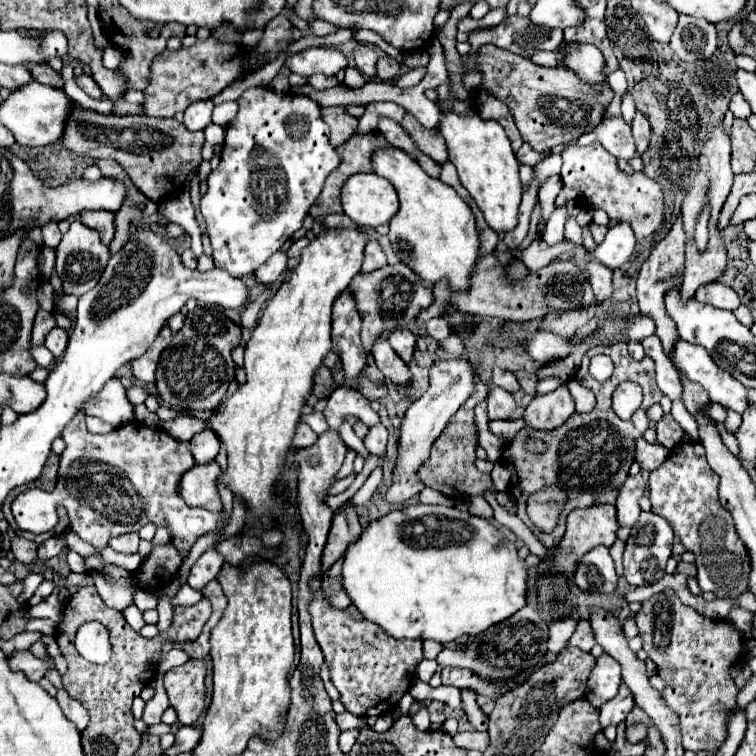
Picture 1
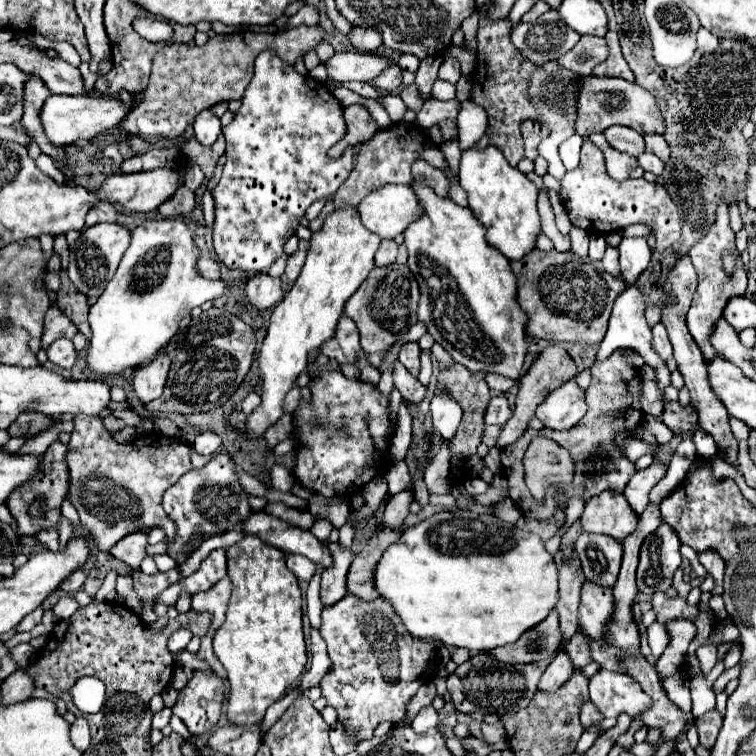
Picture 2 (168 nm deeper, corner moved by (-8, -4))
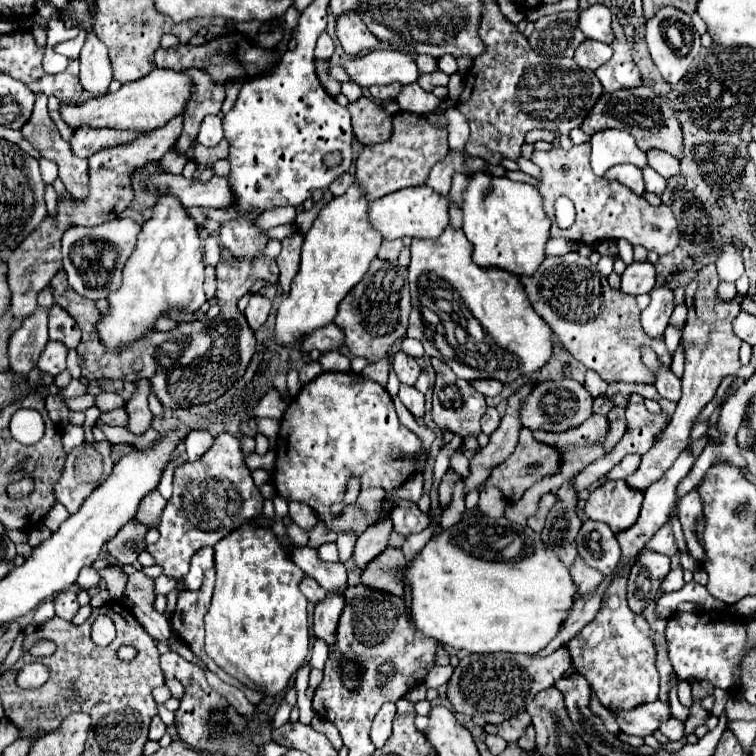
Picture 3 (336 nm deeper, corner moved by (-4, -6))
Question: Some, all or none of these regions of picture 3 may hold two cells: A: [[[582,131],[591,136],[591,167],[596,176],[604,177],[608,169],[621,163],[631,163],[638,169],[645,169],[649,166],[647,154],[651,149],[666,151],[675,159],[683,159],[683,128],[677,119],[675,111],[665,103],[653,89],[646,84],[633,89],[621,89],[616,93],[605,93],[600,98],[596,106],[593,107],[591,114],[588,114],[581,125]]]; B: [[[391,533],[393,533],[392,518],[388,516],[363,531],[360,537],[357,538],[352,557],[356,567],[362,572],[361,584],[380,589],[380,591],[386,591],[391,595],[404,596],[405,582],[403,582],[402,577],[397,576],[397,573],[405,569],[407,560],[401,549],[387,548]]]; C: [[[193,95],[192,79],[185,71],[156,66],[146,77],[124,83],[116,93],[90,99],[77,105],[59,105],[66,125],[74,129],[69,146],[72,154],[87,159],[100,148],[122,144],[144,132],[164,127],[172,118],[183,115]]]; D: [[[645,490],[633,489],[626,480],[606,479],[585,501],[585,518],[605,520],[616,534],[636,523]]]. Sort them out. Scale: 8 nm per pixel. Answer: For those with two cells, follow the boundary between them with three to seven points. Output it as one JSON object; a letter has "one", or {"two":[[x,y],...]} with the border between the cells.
{"A":{"two":[[590,135],[603,128],[623,128],[633,138],[635,144],[647,153]]},"B":{"two":[[386,548],[373,559],[362,572]]},"C":{"two":[[74,130],[80,126],[89,125],[109,129],[130,129],[139,133]]},"D":"one"}

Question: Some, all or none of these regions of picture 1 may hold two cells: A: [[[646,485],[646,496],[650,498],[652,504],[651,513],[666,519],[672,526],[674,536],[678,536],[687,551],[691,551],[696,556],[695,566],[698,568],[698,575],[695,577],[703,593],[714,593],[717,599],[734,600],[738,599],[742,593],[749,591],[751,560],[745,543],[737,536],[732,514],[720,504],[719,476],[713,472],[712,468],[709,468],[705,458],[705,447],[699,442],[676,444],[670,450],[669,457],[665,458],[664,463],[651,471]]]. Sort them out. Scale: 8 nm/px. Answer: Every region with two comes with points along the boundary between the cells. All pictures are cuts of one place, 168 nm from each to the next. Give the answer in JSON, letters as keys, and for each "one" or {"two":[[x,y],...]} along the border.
{"A":"one"}

